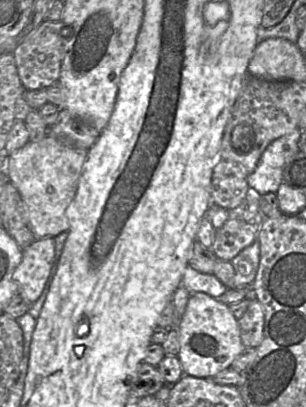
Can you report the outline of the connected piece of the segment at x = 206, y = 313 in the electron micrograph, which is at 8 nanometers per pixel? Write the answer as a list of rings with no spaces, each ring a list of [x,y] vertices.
[[[203,292],[191,293],[178,325],[178,333],[178,359],[184,374],[192,377],[212,379],[230,367],[245,348],[238,319],[232,314],[229,306]]]

